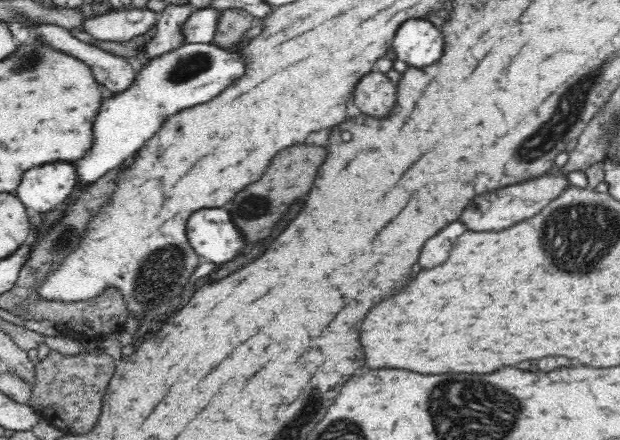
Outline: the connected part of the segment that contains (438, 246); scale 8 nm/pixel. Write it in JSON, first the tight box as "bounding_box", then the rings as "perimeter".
{"bounding_box":[419,222,467,270],"perimeter":[[[453,222],[449,224],[445,230],[441,230],[437,236],[429,238],[429,242],[425,242],[423,250],[421,250],[421,256],[419,256],[419,266],[423,270],[431,270],[433,266],[441,264],[447,260],[447,252],[451,250],[451,247],[457,238],[465,232],[467,228],[461,226],[459,222]]]}

